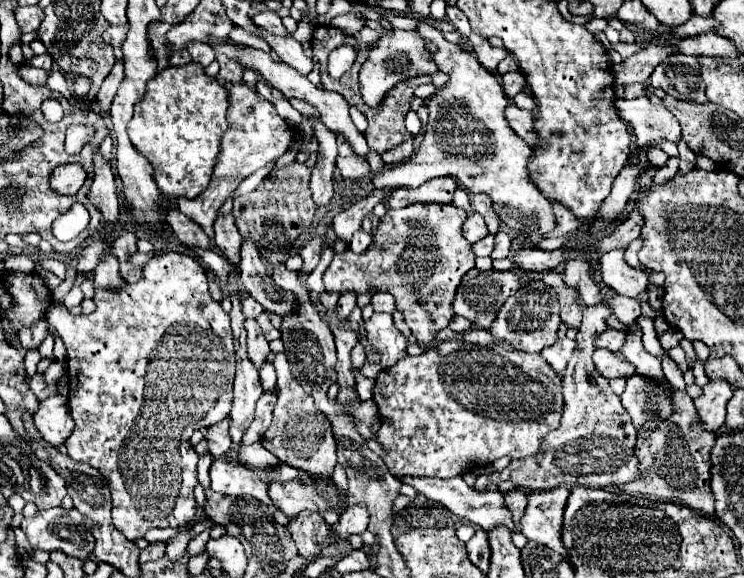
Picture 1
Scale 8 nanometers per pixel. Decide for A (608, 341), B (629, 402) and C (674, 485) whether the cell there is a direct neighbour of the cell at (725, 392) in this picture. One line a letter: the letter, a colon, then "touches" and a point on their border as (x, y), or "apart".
A: apart
B: apart
C: touches (699, 421)

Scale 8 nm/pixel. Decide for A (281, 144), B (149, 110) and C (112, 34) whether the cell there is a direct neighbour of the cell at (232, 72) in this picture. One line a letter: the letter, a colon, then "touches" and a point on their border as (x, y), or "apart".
A: touches (233, 84)
B: touches (218, 82)
C: apart

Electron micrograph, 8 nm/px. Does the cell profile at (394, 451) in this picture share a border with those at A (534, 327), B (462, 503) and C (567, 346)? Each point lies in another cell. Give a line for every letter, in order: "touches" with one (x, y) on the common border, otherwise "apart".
A: touches (511, 345)
B: touches (429, 476)
C: touches (549, 365)

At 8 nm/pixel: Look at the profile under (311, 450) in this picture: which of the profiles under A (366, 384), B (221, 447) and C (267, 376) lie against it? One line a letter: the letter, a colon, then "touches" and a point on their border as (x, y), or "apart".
A: apart
B: apart
C: touches (275, 370)

